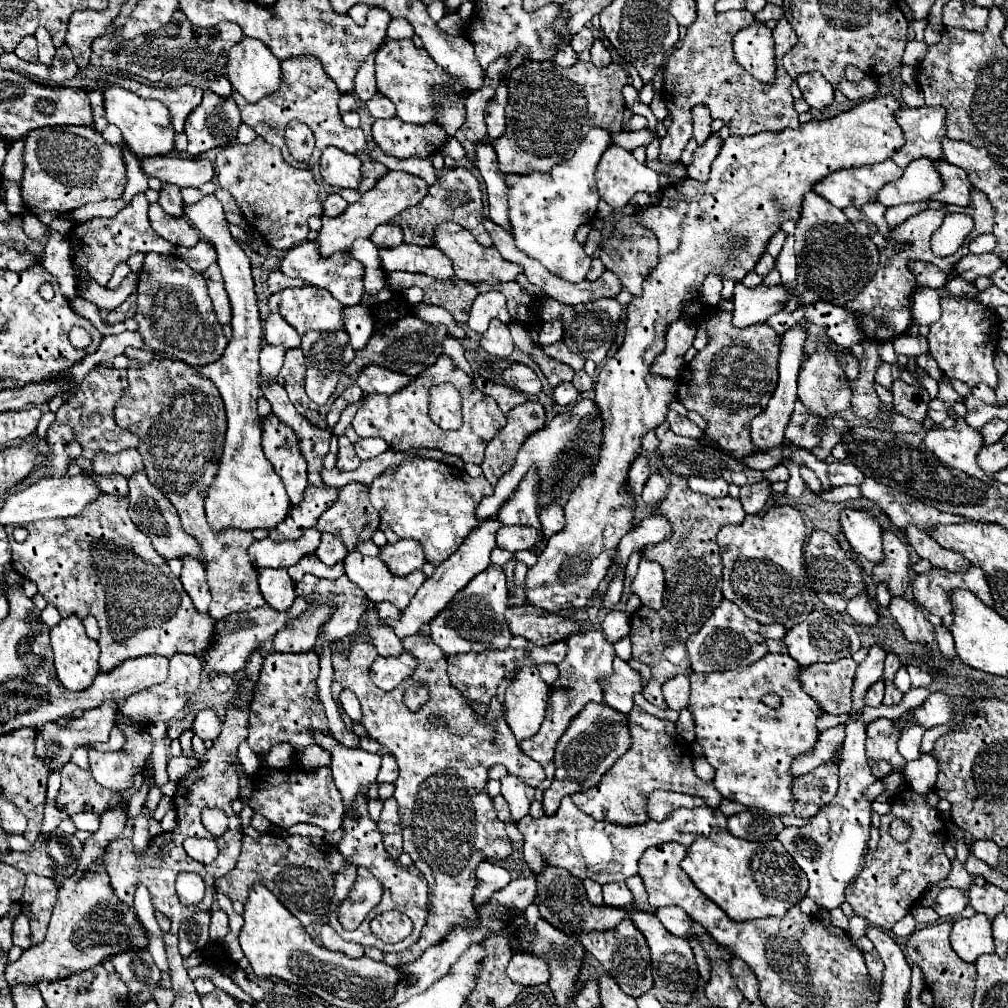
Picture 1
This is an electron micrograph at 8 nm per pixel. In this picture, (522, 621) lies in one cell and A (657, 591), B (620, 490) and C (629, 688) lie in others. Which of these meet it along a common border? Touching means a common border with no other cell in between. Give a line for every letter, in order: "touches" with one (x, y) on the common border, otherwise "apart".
A: apart
B: touches (543, 608)
C: apart

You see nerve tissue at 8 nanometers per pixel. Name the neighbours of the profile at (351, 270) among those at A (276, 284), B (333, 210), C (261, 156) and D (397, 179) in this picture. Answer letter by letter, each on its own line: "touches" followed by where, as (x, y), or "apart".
A: touches (291, 276)
B: apart
C: touches (297, 245)
D: touches (328, 256)

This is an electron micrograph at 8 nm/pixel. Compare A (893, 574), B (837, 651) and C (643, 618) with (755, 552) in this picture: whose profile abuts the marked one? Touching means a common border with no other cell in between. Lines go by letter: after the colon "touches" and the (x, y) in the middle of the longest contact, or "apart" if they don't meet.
A: apart
B: touches (802, 620)
C: touches (720, 554)

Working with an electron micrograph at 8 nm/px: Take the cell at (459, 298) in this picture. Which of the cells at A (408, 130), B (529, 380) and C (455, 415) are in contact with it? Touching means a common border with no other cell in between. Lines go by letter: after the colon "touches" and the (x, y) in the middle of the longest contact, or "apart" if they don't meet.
A: apart
B: apart
C: apart

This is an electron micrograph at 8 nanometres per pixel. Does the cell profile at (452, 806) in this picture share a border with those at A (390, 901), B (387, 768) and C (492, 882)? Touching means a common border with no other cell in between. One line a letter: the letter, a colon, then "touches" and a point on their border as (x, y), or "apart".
A: touches (428, 909)
B: touches (397, 766)
C: touches (474, 882)

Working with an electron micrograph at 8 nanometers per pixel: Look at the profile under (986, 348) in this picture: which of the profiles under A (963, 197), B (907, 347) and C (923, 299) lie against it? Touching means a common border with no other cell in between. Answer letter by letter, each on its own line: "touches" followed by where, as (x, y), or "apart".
A: apart
B: touches (928, 344)
C: touches (940, 307)

